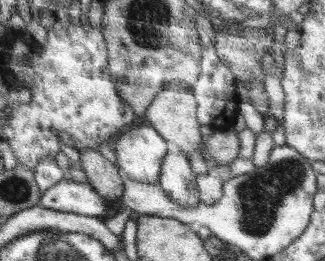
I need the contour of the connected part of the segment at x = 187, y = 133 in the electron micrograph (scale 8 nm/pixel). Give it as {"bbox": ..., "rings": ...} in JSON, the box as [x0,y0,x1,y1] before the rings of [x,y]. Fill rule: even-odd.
{"bbox":[144,83,205,155],"rings":[[[179,83],[165,86],[146,109],[144,119],[146,124],[152,125],[162,135],[162,138],[174,142],[182,152],[189,155],[193,152],[201,152],[205,138],[200,135],[201,123],[197,119],[196,95],[188,86]]]}

